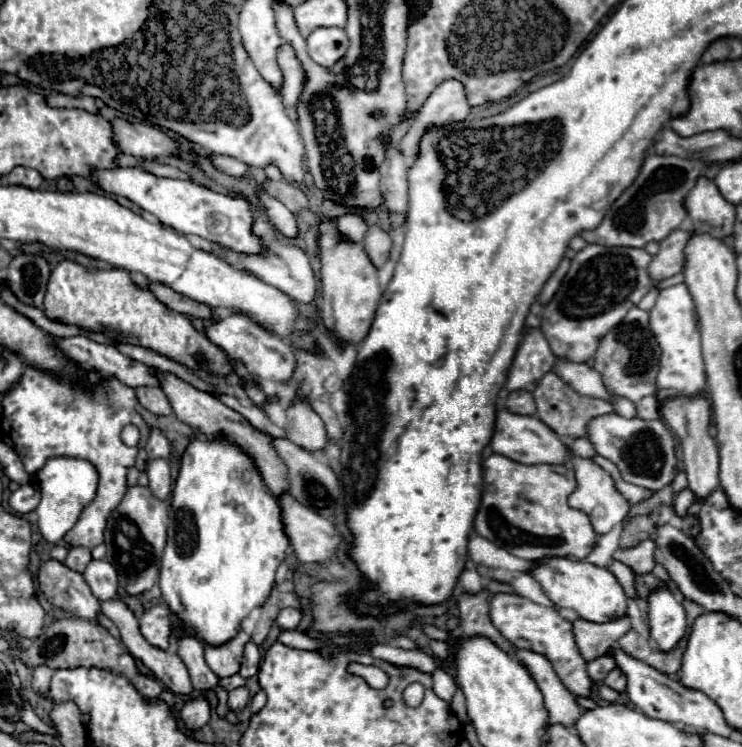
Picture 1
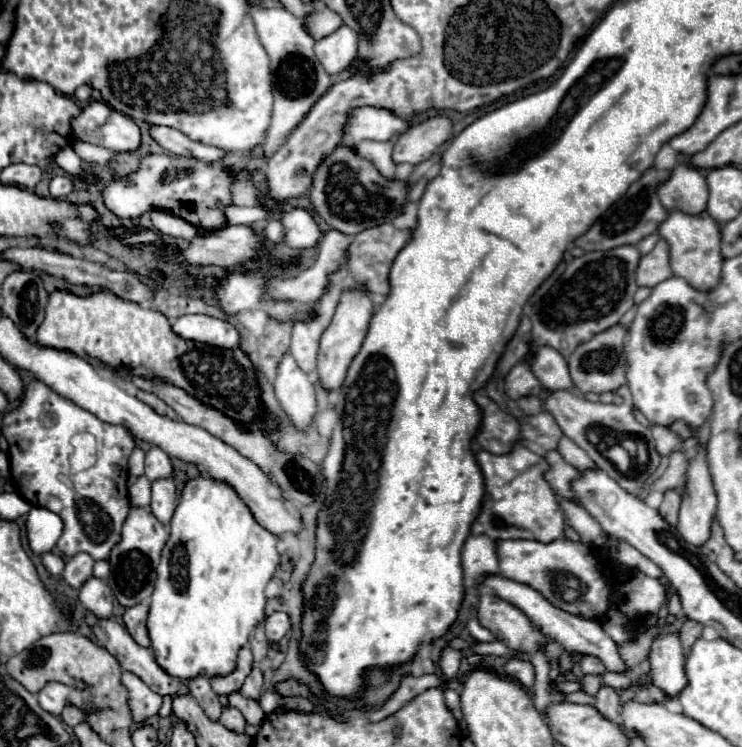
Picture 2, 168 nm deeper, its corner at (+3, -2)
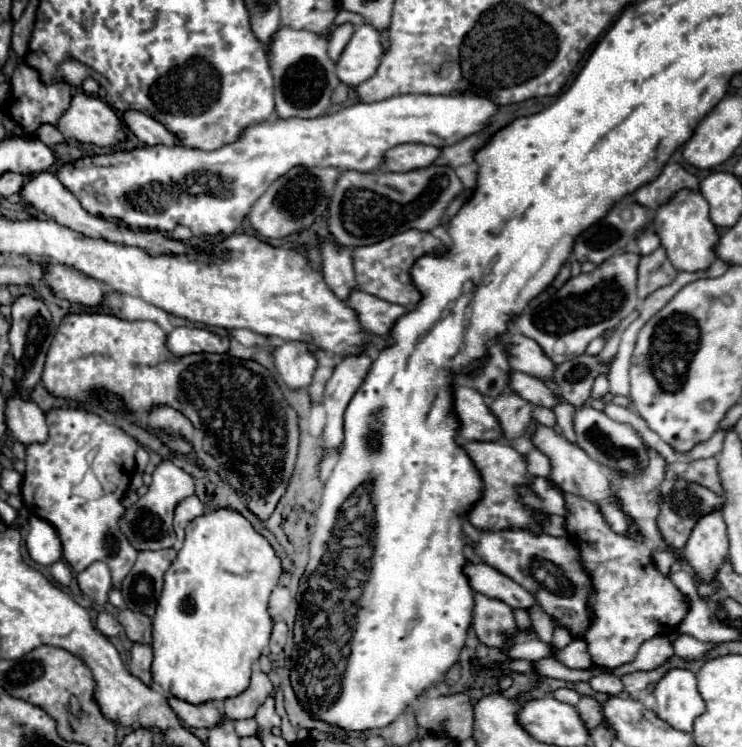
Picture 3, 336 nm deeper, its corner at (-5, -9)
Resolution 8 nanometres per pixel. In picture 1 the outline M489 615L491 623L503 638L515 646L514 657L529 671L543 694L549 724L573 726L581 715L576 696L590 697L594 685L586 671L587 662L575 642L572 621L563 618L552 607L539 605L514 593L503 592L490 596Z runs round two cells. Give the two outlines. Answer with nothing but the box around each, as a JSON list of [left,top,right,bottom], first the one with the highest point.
[[489,592,594,697],[514,649,581,726]]

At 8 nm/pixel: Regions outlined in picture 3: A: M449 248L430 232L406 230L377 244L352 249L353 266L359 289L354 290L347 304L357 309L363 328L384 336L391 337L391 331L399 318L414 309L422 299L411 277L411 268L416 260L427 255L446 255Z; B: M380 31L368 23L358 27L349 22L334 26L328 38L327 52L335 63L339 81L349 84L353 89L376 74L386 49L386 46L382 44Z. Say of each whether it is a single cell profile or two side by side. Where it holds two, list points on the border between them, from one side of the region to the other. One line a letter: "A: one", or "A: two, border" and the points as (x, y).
A: two, border (358, 289), (387, 301), (405, 305), (409, 309)
B: two, border (355, 27), (351, 38), (341, 51), (336, 63)

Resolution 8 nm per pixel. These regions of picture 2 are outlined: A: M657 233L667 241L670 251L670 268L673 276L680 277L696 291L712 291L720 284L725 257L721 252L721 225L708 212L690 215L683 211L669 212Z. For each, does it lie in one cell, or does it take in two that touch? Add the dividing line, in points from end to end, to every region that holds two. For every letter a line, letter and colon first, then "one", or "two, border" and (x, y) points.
A: one

